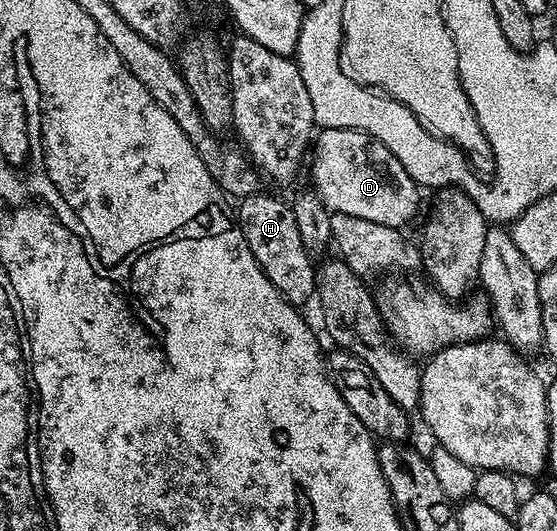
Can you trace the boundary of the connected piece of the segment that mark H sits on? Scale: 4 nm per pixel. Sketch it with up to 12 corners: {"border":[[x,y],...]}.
{"border":[[240,197],[235,219],[288,304],[317,291],[315,264],[288,203]]}

